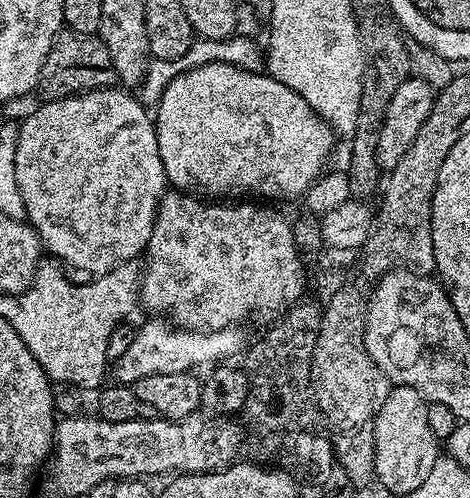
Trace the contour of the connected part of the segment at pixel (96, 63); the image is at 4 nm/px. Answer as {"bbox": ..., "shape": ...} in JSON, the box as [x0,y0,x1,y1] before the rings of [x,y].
{"bbox":[37,29,117,100],"shape":[[[63,29],[55,37],[48,57],[44,57],[44,65],[40,69],[37,90],[43,91],[47,100],[66,99],[70,95],[79,95],[85,91],[99,91],[102,87],[114,87],[117,83],[116,65],[112,65],[112,53],[108,53],[106,42],[97,34],[81,35],[78,32]]]}

